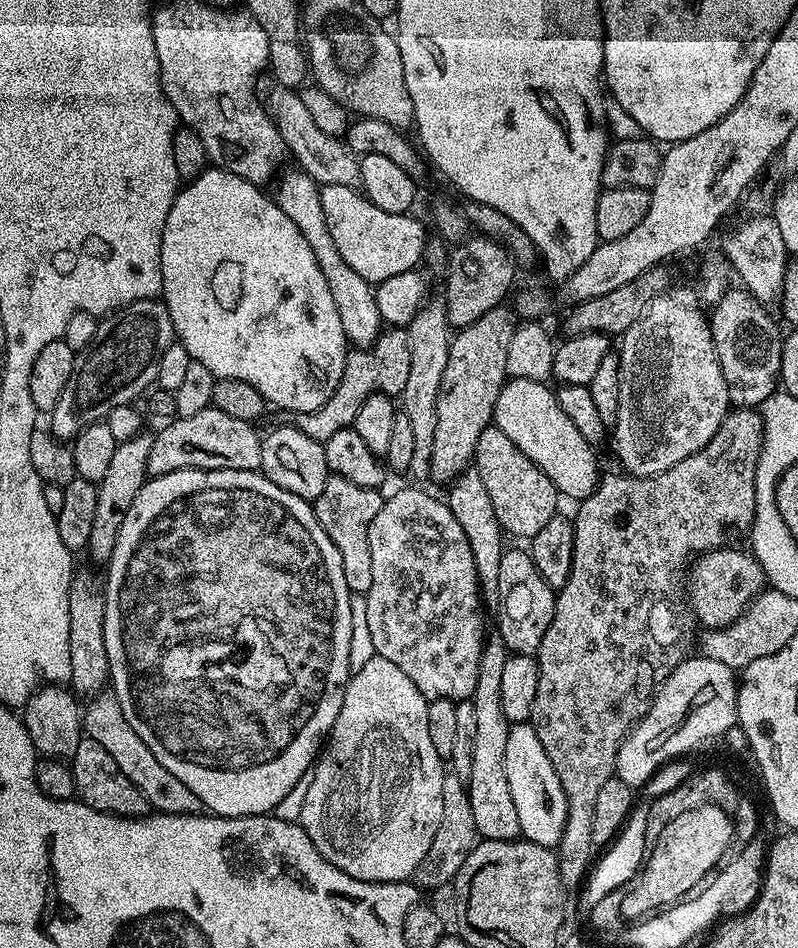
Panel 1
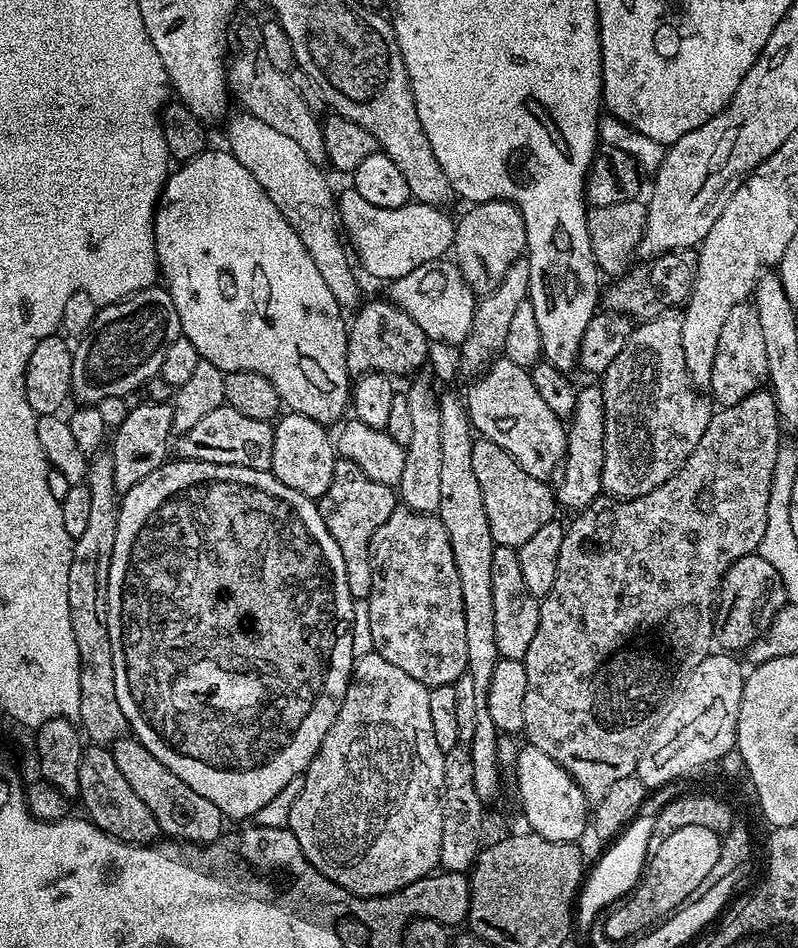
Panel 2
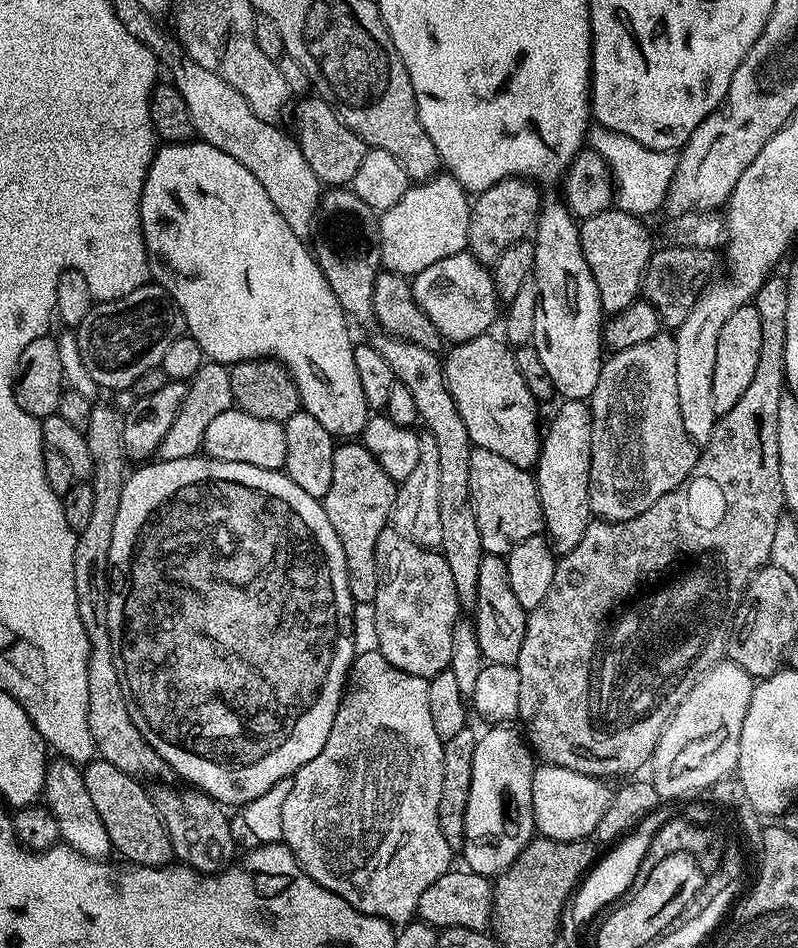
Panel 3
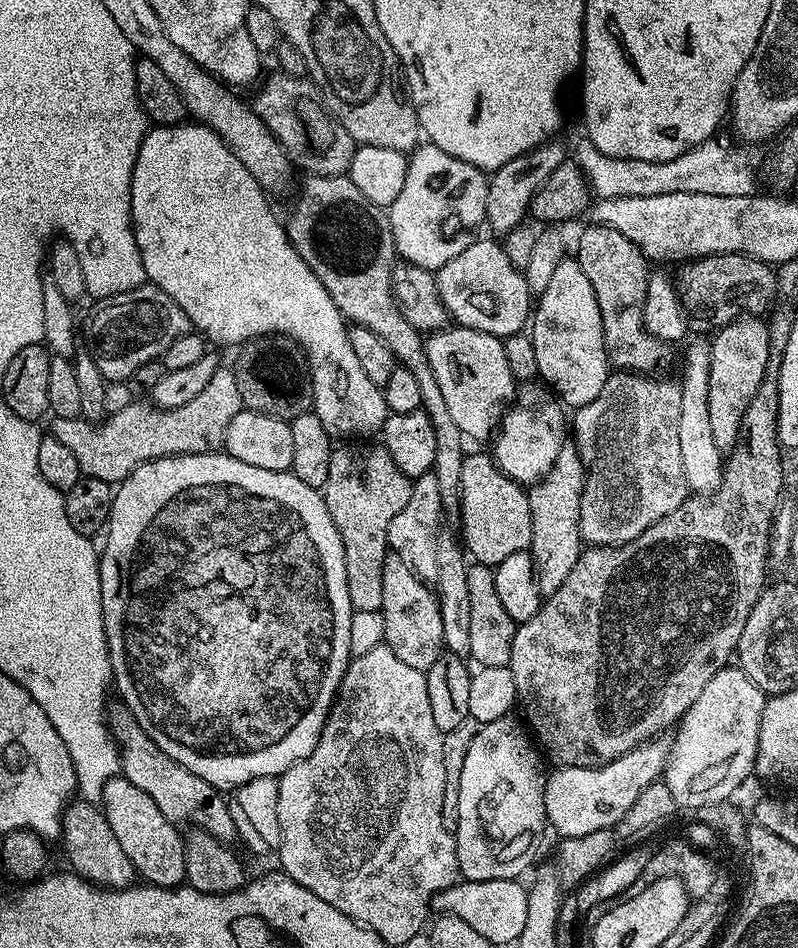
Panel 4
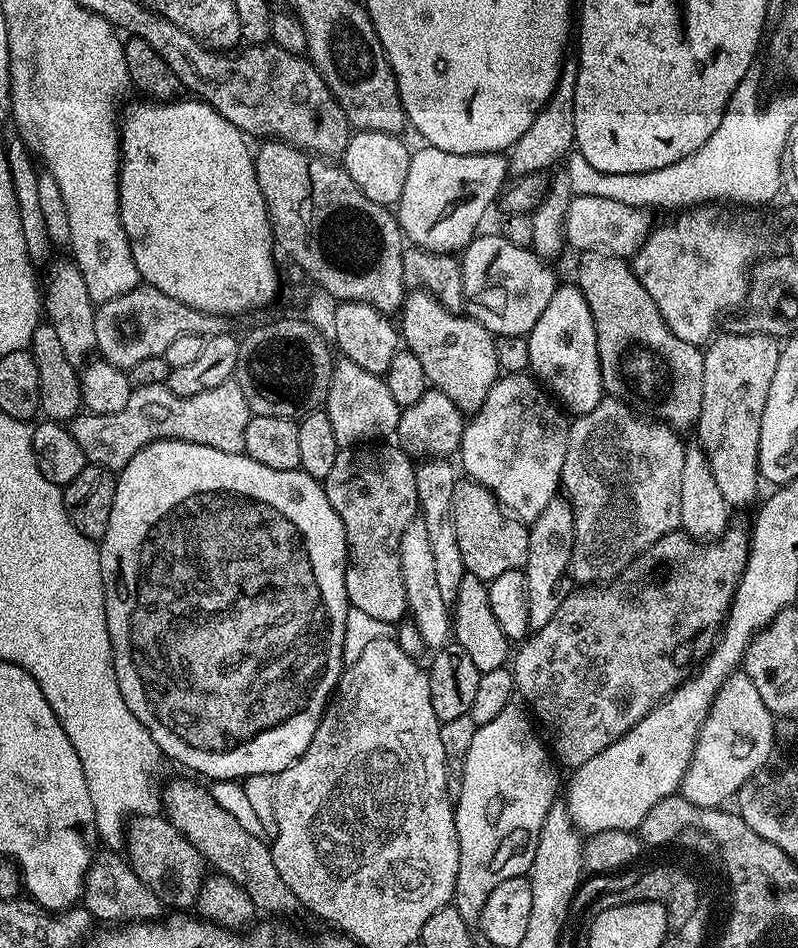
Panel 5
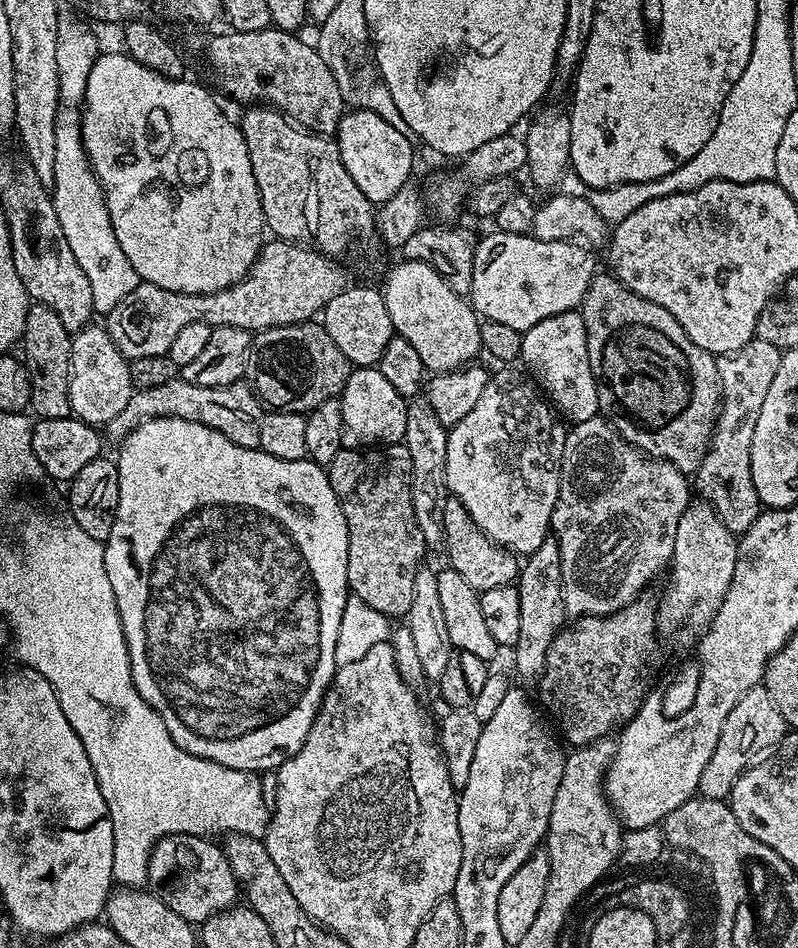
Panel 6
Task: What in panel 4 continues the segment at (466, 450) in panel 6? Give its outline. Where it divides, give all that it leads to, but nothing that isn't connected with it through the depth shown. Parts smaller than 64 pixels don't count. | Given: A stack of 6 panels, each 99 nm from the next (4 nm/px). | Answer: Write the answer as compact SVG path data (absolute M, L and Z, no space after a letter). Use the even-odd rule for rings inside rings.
M524 382L517 387L516 397L513 398L507 412L504 413L504 418L500 421L500 426L496 429L494 439L490 444L492 459L511 480L516 480L525 486L531 486L548 473L550 466L554 466L554 458L558 458L558 450L566 443L566 416L564 420L564 412L566 413L565 405L543 383Z

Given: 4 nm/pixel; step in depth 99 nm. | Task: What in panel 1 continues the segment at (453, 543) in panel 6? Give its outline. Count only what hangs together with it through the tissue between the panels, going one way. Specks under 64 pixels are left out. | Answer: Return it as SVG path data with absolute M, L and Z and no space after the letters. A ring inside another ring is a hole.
M495 426L486 427L482 430L482 434L478 434L474 470L478 478L482 478L482 486L486 486L486 494L490 494L490 502L494 502L494 514L498 514L501 529L509 537L510 535L525 536L525 538L536 536L538 530L542 530L542 526L546 526L546 522L550 522L550 518L557 515L558 493L554 482L550 482L550 478L546 478L546 474L542 474L542 470L538 470L538 466L534 466L534 462L530 462L530 458L526 458L526 454L522 454L522 450L518 450L518 446L514 446L514 442L510 442L510 438L506 438L506 434L502 434L502 430L498 430Z

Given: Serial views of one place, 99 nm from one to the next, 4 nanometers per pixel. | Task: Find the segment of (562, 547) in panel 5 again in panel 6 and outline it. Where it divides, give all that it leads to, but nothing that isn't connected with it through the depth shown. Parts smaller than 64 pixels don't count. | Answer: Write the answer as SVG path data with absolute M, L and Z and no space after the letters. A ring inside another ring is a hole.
M549 535L520 564L518 583L518 599L520 600L520 632L515 648L511 649L510 656L516 663L516 672L524 680L535 681L544 673L546 654L550 650L550 642L565 627L566 613L562 598L562 554L558 550L555 536Z

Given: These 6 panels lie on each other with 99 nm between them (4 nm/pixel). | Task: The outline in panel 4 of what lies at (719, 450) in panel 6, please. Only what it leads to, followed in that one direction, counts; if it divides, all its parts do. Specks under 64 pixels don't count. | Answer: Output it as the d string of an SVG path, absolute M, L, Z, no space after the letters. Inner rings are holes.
M745 316L730 322L726 327L719 329L711 337L710 343L710 423L714 442L721 450L731 450L736 447L742 436L743 418L754 394L760 389L760 384L766 374L766 362L770 358L770 334L767 323L755 316Z

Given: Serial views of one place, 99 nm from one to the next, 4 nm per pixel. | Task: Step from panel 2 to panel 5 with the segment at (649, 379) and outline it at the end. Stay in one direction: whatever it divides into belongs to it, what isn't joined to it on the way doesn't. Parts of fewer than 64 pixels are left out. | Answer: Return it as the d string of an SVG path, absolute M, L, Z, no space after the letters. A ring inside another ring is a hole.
M605 398L594 406L594 410L577 415L568 425L568 441L566 442L566 462L562 462L560 483L563 495L574 514L574 550L572 551L572 567L570 576L577 580L580 586L600 586L609 580L616 579L624 569L630 566L632 560L638 559L658 538L677 531L680 528L680 515L682 514L682 462L684 461L685 441L679 440L677 429L667 424L649 422L643 415L637 414L622 400Z

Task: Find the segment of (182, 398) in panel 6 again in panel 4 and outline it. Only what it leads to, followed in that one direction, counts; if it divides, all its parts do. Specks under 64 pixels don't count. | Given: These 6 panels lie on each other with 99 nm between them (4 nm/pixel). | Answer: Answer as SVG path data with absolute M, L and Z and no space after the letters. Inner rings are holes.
M221 366L191 402L177 408L158 408L151 402L133 402L122 406L122 410L105 415L96 423L83 418L71 420L52 416L50 434L74 453L84 476L93 476L118 486L135 468L151 460L217 451L223 445L230 422L234 422L234 414L243 408L235 371L231 367Z

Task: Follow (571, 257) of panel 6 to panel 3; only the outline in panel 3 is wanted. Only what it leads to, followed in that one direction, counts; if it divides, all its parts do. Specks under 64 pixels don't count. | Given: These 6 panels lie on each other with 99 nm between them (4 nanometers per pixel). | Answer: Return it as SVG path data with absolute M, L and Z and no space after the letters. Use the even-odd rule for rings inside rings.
M465 250L454 254L450 258L442 258L442 262L434 262L434 266L426 266L417 276L411 277L412 297L418 306L438 326L440 335L448 342L459 342L462 340L472 340L475 336L485 335L492 323L497 323L498 313L502 308L502 301L496 294L496 283L492 280L491 271L485 265L481 264L471 252Z

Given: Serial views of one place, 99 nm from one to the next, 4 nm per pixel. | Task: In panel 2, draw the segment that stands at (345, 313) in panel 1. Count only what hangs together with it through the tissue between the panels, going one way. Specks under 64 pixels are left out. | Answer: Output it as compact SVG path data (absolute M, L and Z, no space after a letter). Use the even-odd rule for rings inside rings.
M240 110L237 113L236 117L233 115L227 121L227 151L238 158L238 162L242 162L242 166L246 166L250 174L254 174L262 190L266 190L270 202L274 202L274 206L282 210L282 218L286 218L286 222L294 226L294 234L302 238L302 246L306 246L306 254L310 254L318 274L322 274L330 294L334 294L334 302L338 302L341 310L352 307L355 309L362 300L360 284L356 281L357 269L342 241L342 228L338 223L338 200L334 192L332 196L332 188L324 177L325 169L310 162L302 146L298 146L298 142L292 141L288 135L266 126L266 122L254 118L248 112Z

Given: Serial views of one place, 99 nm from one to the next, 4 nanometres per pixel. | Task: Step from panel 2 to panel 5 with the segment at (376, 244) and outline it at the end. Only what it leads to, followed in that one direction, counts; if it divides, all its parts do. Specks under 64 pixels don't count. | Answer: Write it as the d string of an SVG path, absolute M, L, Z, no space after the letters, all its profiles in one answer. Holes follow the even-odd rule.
M420 146L410 158L410 170L406 170L406 186L402 186L402 198L395 205L394 215L400 231L409 245L424 248L427 252L459 253L477 235L476 223L484 216L488 207L497 203L500 190L509 179L508 158L504 152L482 154L450 154L431 146Z

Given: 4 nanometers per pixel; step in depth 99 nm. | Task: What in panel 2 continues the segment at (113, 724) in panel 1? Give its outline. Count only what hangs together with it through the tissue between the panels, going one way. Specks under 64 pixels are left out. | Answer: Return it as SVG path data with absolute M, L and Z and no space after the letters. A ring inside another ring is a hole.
M121 738L110 745L110 751L114 758L118 771L126 778L126 783L134 789L134 794L146 802L150 814L158 822L161 833L165 837L189 844L213 844L218 837L226 831L226 817L214 806L214 802L202 798L202 794L190 790L178 774L166 770L146 746L142 746L135 738Z

